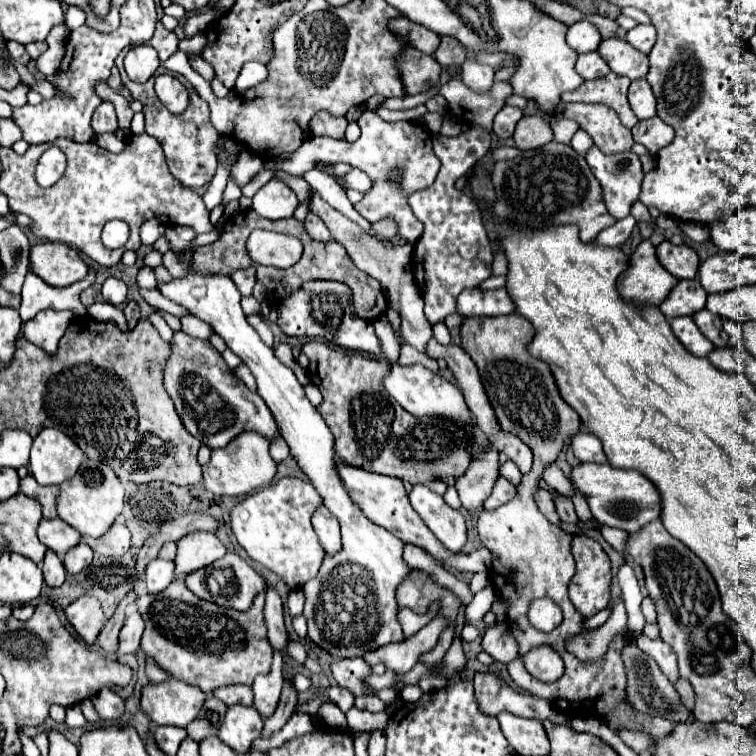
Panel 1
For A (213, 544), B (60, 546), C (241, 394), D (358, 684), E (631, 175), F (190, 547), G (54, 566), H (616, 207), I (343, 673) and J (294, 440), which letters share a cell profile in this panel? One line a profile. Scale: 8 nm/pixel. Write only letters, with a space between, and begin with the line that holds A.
A F
B
C
D I
E H
G
J

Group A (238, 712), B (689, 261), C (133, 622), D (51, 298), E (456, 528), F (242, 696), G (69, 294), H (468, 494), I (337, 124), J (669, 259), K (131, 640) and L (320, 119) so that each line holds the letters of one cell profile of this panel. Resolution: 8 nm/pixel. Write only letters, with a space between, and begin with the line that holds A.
A
B J
C K
D G
E
F
H
I L

